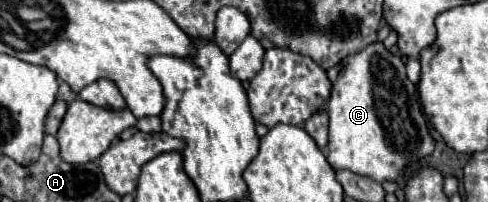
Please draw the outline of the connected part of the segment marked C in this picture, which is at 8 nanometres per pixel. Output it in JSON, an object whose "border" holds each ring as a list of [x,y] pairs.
{"border":[[[373,42],[355,56],[341,60],[341,72],[333,82],[327,102],[329,154],[335,170],[351,170],[377,182],[395,180],[403,168],[433,152],[427,120],[421,112],[417,88],[405,76],[405,64],[383,42]]]}

